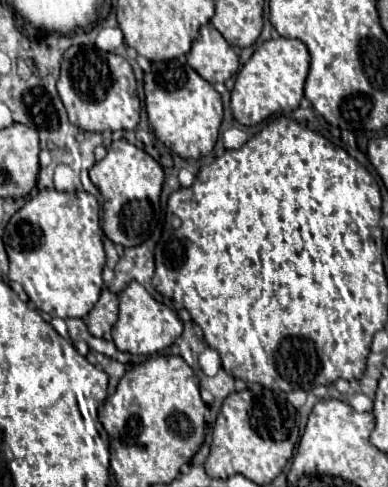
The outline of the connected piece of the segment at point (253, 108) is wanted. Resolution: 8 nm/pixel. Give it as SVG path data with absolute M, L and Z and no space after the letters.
M270 39L264 41L240 69L234 93L232 93L232 113L238 123L252 127L270 115L290 113L300 107L304 97L304 81L310 67L310 53L300 39Z

